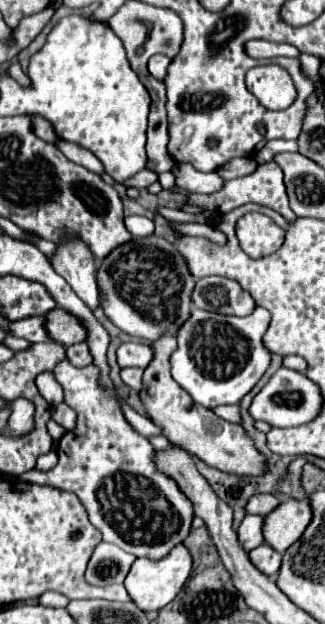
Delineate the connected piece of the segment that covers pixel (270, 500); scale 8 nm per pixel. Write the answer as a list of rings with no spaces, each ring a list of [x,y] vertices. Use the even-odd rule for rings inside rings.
[[[254,495],[248,505],[246,505],[246,511],[248,513],[256,513],[256,515],[268,515],[270,511],[276,509],[276,505],[280,505],[282,501],[276,499],[276,495]]]

